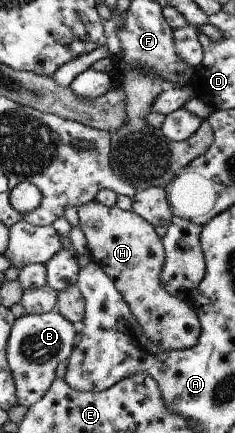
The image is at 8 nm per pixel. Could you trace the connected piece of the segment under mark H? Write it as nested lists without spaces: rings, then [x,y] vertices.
[[[96,200],[78,206],[77,211],[88,253],[112,279],[136,322],[139,322],[144,336],[164,350],[192,348],[198,342],[201,324],[194,304],[172,296],[161,282],[165,248],[154,227],[134,211],[122,210],[118,205],[108,208]]]

